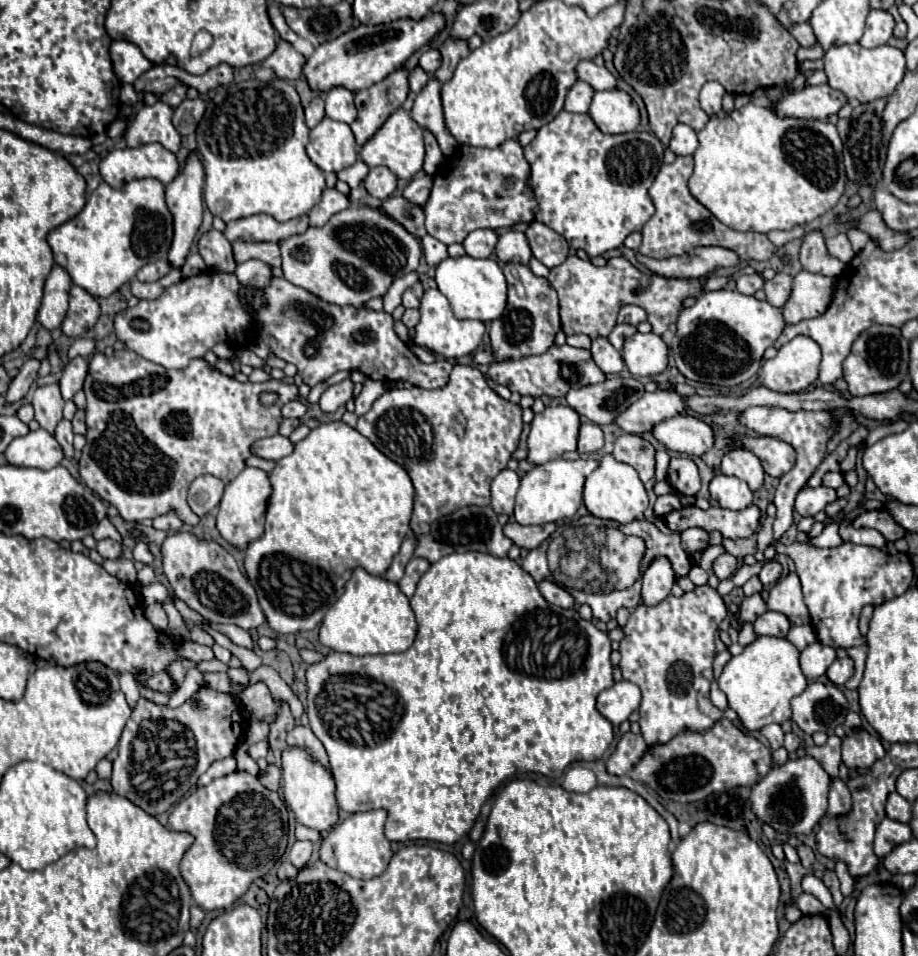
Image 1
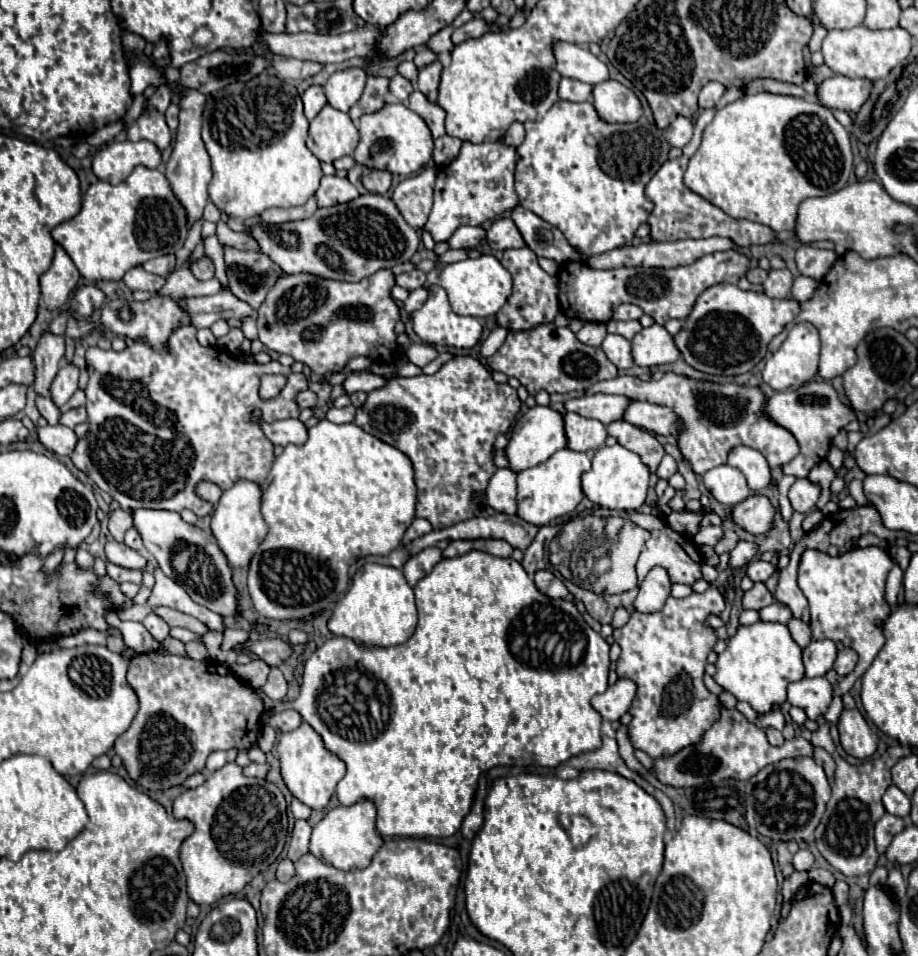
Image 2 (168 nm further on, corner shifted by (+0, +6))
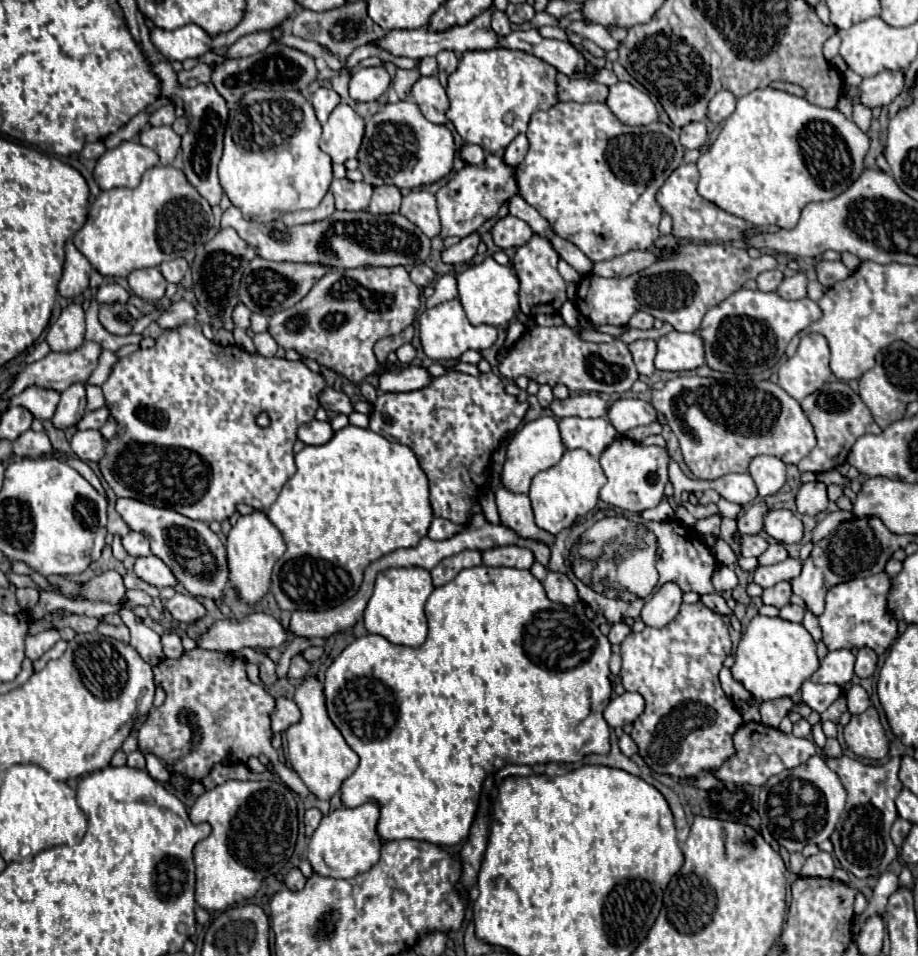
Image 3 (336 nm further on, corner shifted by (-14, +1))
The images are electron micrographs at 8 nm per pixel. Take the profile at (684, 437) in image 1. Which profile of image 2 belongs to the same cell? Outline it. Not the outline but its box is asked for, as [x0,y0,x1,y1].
[623,400,677,436]

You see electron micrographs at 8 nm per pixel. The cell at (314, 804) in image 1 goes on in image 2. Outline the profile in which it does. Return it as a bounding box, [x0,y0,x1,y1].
[277,722,345,808]

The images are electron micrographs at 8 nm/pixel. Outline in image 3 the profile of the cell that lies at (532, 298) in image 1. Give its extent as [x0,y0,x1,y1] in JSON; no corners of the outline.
[513,235,567,317]

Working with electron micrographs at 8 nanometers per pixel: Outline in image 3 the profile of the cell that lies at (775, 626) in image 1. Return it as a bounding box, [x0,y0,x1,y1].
[779,605,805,623]

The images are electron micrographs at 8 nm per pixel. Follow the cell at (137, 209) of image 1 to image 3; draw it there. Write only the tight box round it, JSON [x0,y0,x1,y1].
[73,165,211,277]

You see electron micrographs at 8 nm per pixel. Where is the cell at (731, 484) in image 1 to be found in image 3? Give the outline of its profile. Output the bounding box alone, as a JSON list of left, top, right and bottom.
[705,473,757,507]

